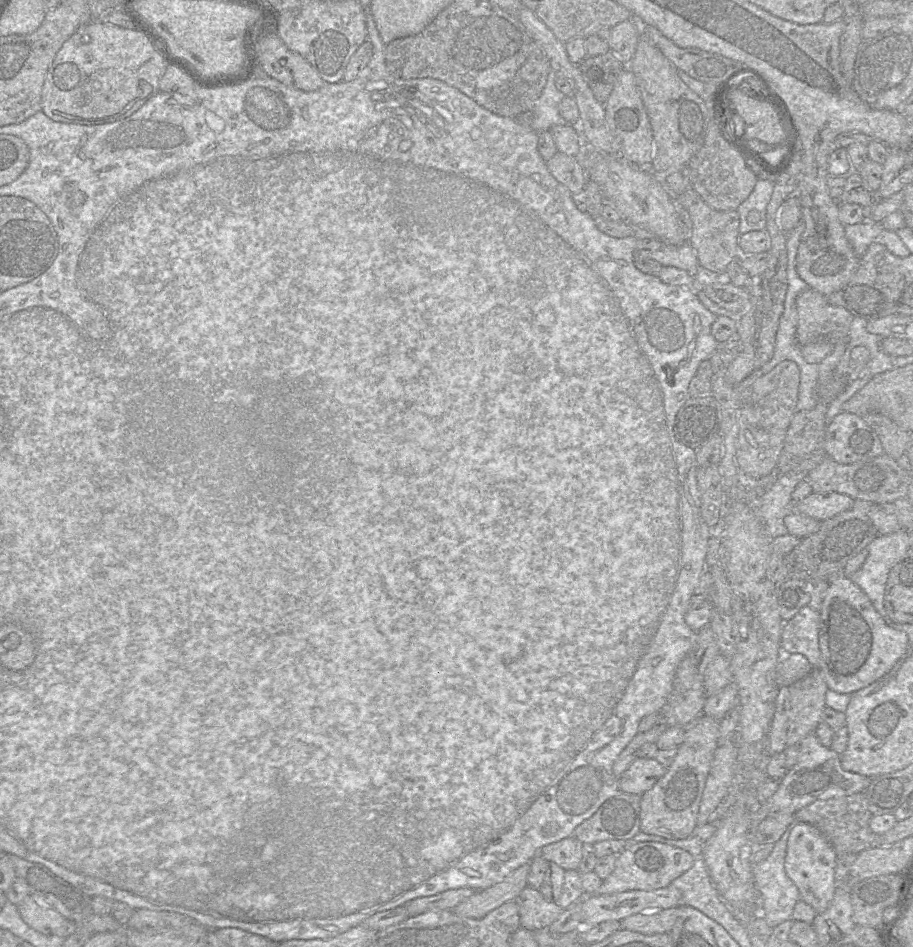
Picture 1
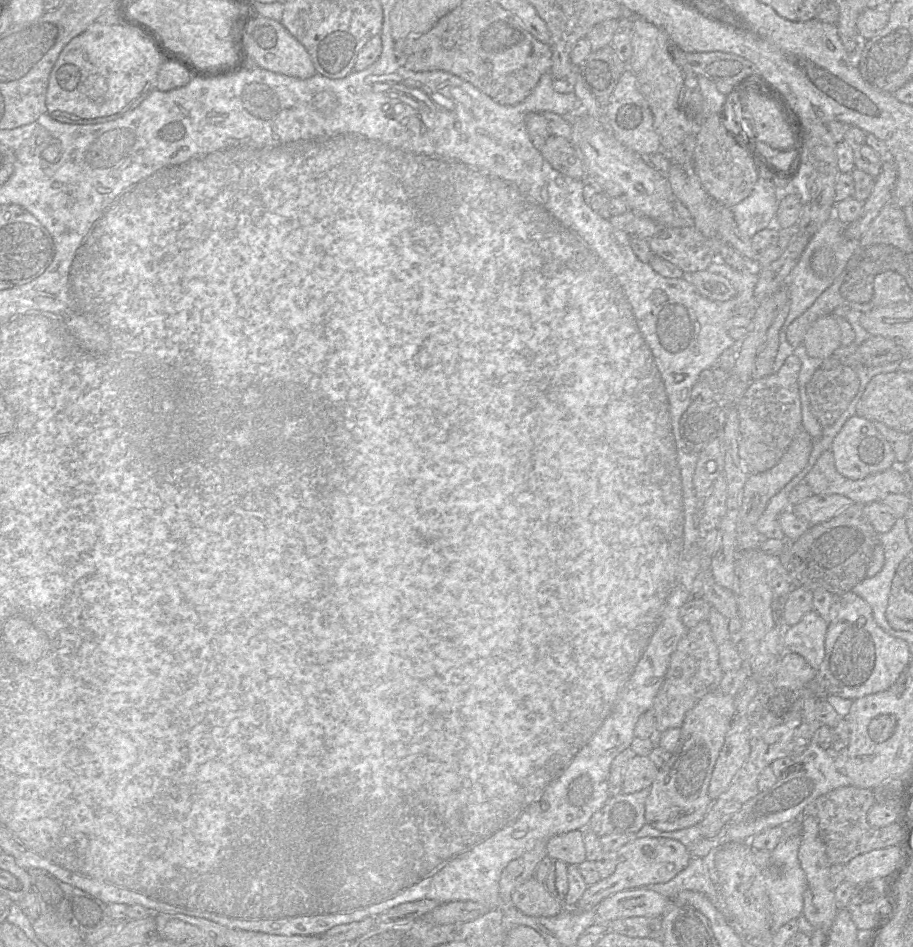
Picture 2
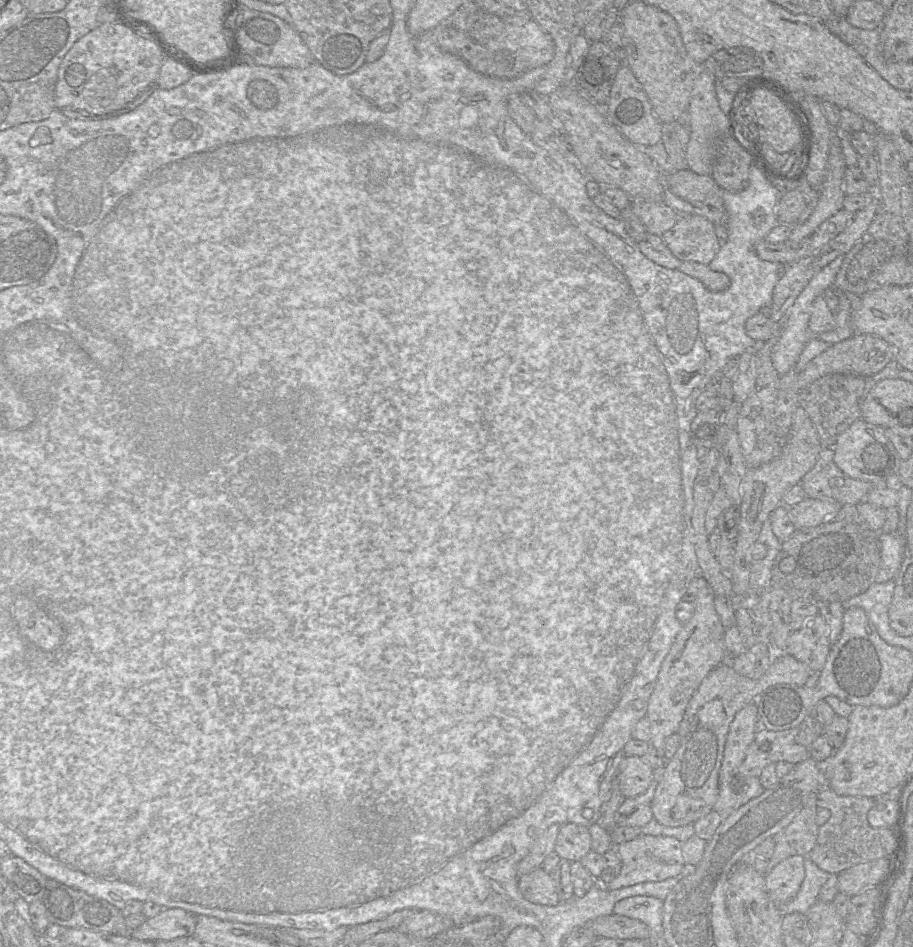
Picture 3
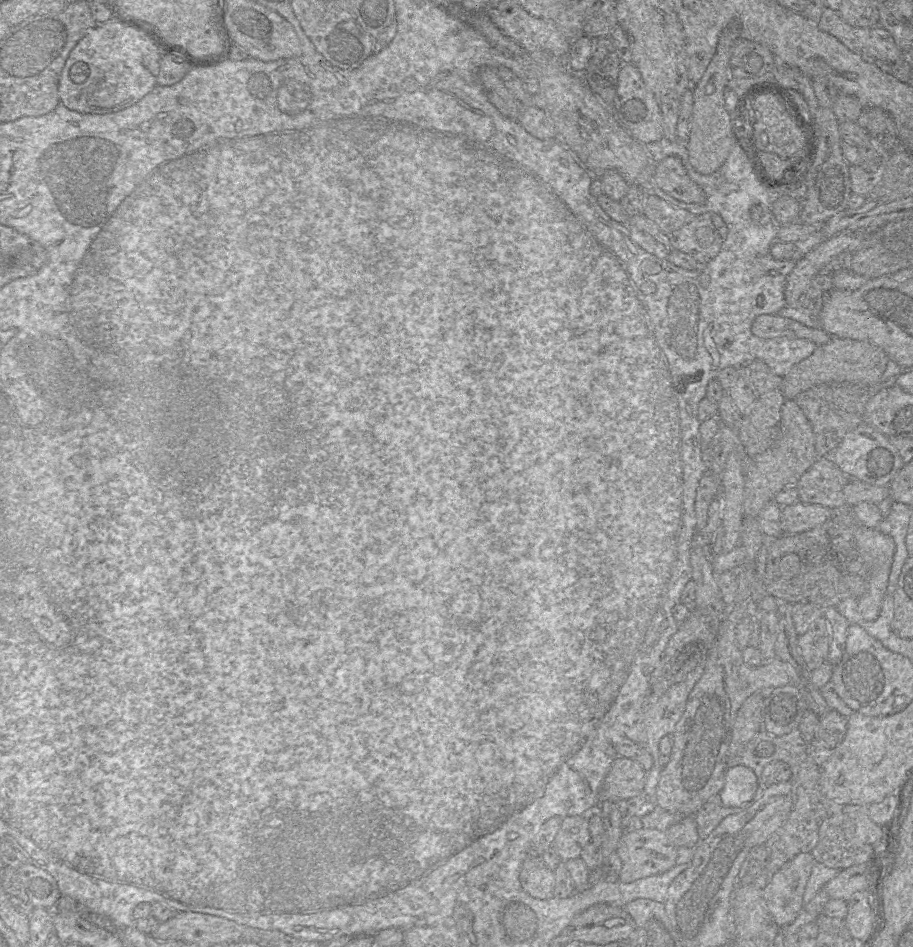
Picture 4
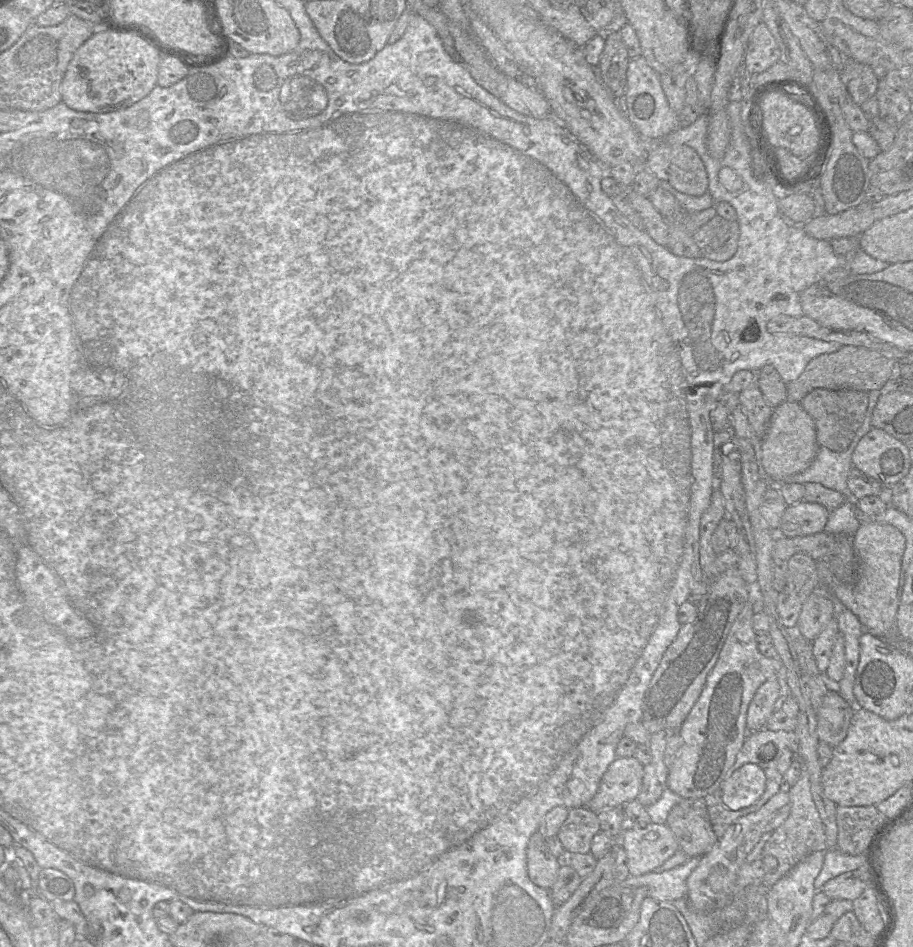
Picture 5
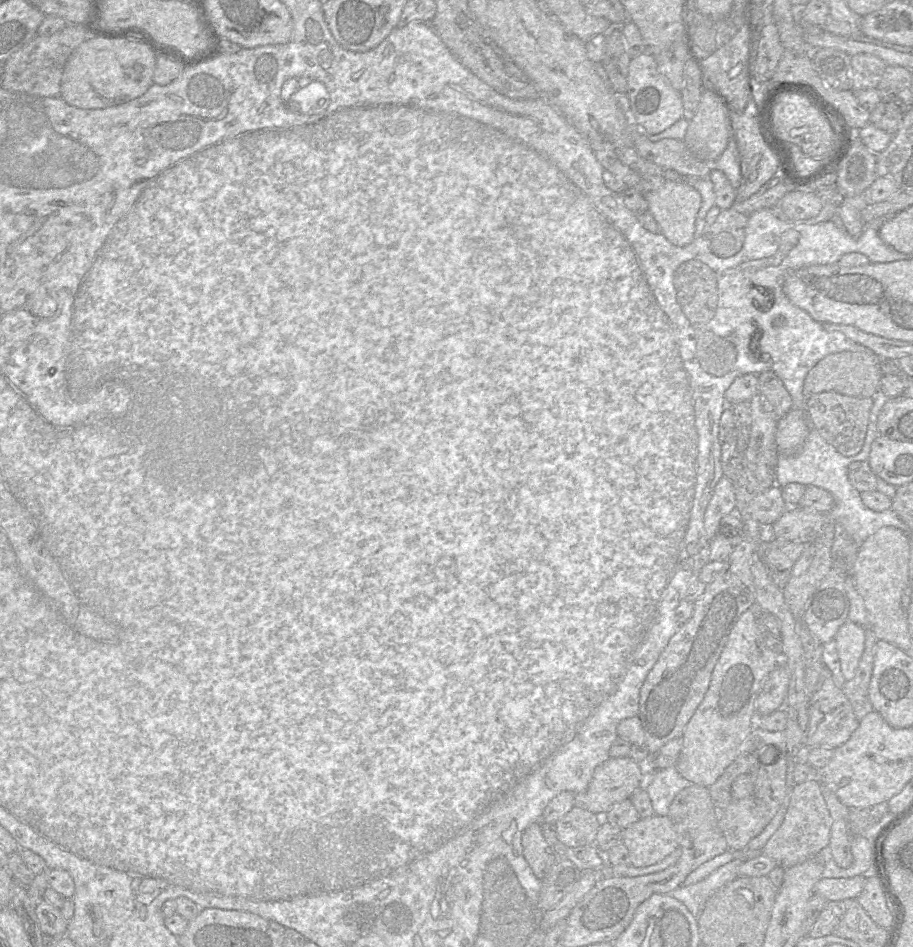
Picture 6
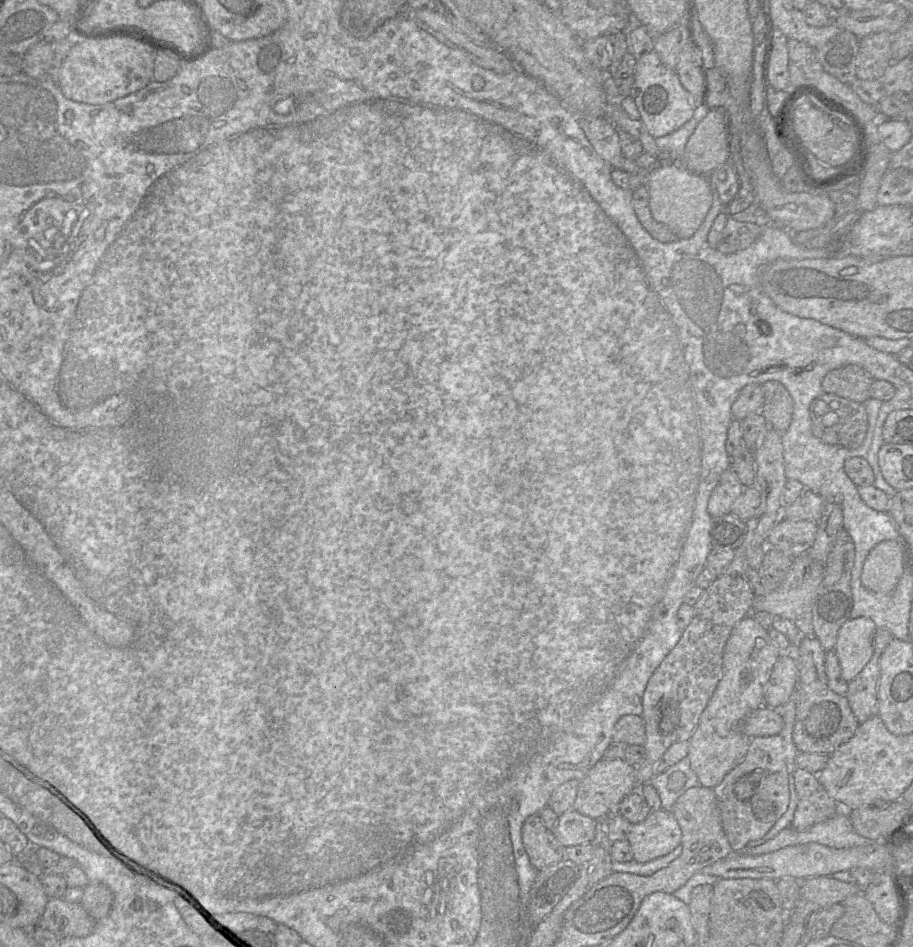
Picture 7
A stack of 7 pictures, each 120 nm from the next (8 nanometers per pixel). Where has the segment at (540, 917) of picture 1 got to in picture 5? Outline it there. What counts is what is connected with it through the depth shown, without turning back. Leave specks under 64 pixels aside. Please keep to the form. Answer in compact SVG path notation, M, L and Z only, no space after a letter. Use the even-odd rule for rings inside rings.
M539 831L528 841L526 858L530 880L538 887L550 890L557 879L560 865L558 859L550 853L545 838Z

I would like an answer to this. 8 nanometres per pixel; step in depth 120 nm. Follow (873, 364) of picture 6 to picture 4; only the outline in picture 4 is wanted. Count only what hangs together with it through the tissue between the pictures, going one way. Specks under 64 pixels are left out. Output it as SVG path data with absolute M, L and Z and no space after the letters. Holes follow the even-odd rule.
M832 337L831 341L819 345L813 354L793 366L782 378L780 389L786 400L794 400L802 392L820 384L850 382L870 386L880 380L888 360L888 355L874 344Z

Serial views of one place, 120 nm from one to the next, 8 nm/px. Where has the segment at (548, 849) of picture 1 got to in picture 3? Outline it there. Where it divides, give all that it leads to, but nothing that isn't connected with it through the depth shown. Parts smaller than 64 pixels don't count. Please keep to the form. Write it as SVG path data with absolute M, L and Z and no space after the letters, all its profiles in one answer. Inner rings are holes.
M566 823L561 825L554 851L560 858L577 862L591 851L591 834L586 826Z

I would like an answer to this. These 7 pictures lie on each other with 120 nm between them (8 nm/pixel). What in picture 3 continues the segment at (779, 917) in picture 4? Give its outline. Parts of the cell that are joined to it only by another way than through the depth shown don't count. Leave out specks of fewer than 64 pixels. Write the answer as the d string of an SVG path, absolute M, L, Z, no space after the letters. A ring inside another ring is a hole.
M792 855L766 874L768 893L779 907L797 895L805 877L804 861L805 856Z

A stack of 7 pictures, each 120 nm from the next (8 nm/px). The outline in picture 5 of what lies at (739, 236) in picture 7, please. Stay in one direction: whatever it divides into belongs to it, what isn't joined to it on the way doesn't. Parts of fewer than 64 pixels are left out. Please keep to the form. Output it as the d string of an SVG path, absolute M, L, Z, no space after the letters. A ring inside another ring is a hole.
M716 215L693 233L701 256L723 262L732 258L738 248L739 223Z

